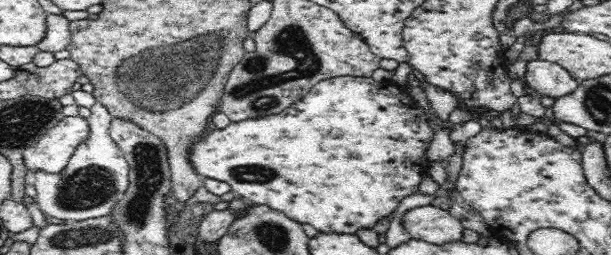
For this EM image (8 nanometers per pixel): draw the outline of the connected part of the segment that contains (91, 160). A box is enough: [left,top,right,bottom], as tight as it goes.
[32,101,130,223]

